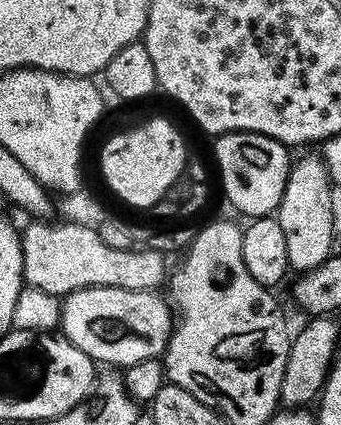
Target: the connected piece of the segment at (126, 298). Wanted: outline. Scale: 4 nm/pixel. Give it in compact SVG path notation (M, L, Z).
M99 286L80 288L64 297L59 328L65 339L79 346L79 350L98 365L114 364L128 370L145 366L156 356L157 359L164 357L169 339L173 337L174 323L174 309L160 291Z

